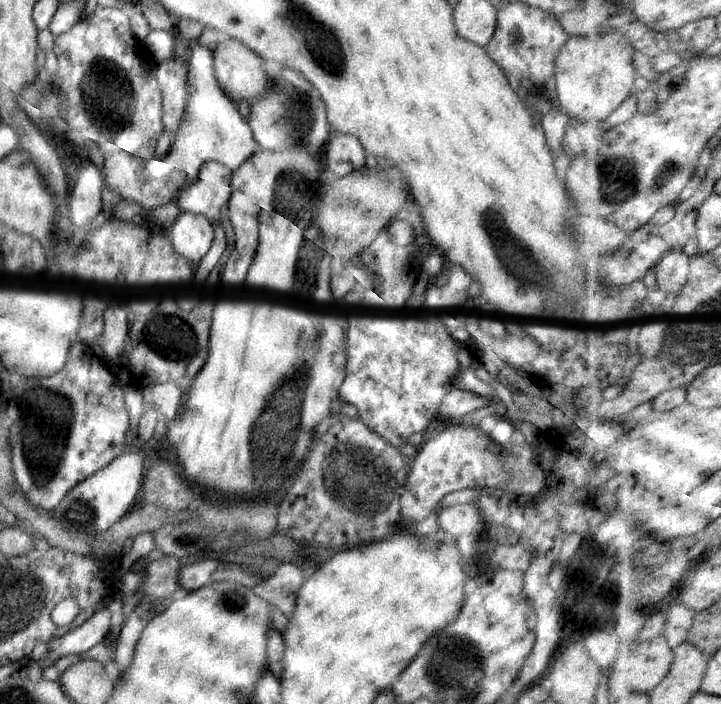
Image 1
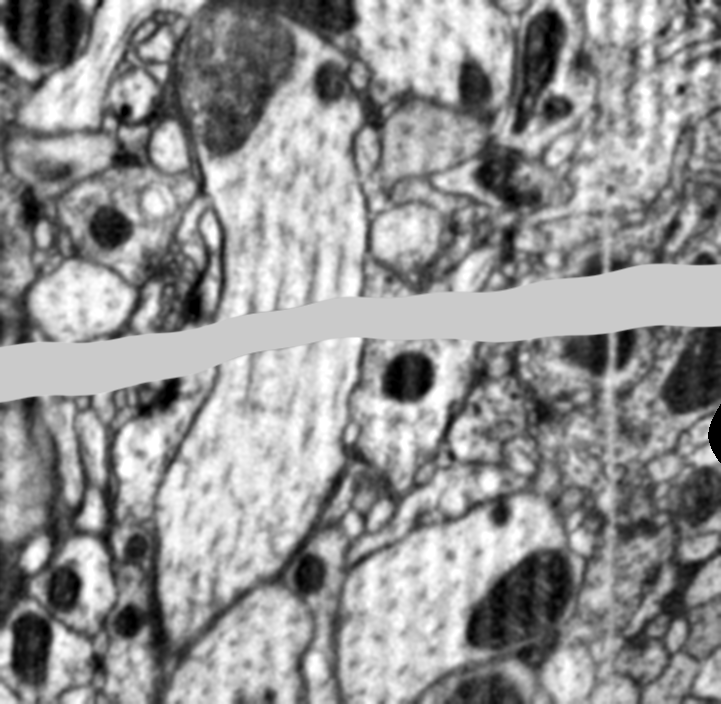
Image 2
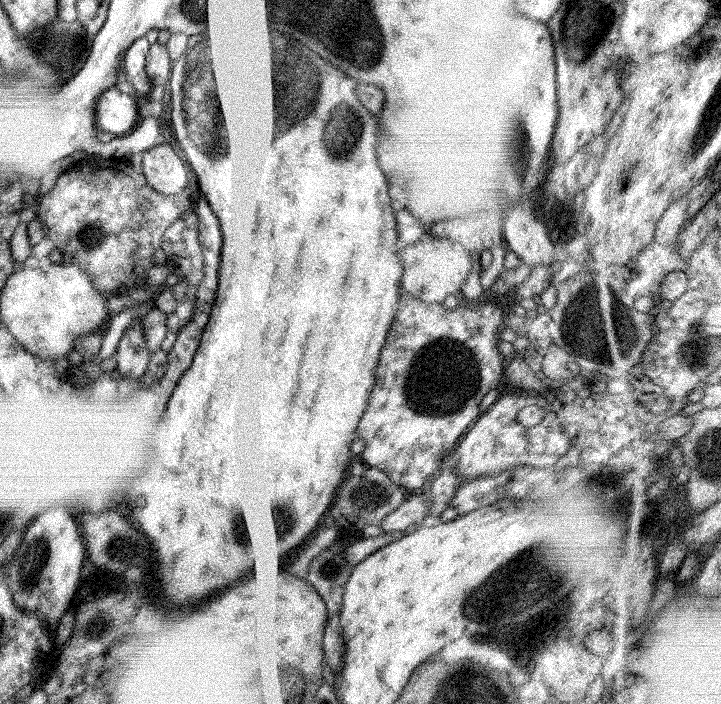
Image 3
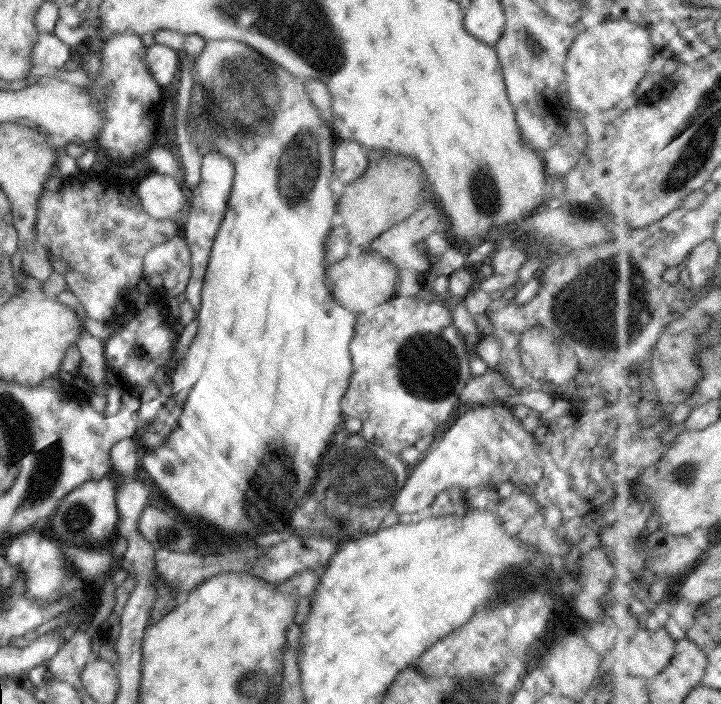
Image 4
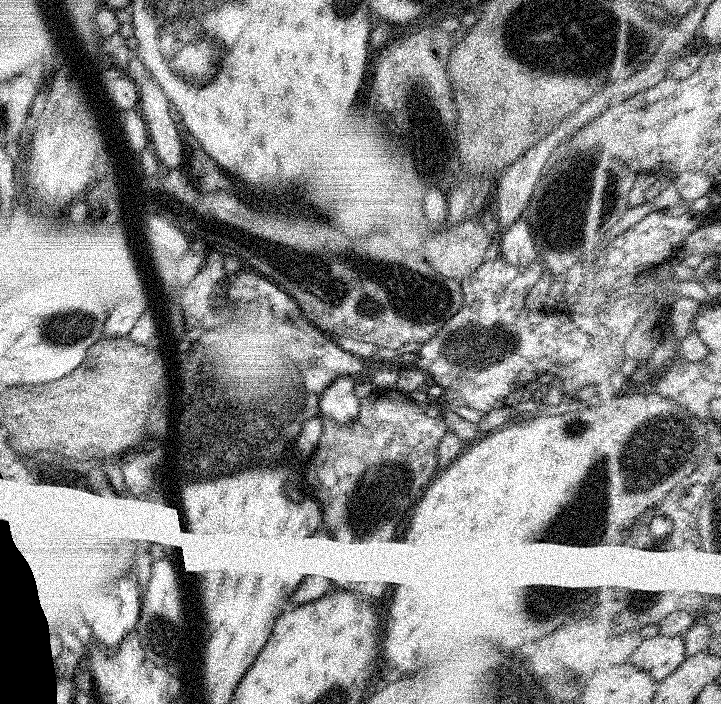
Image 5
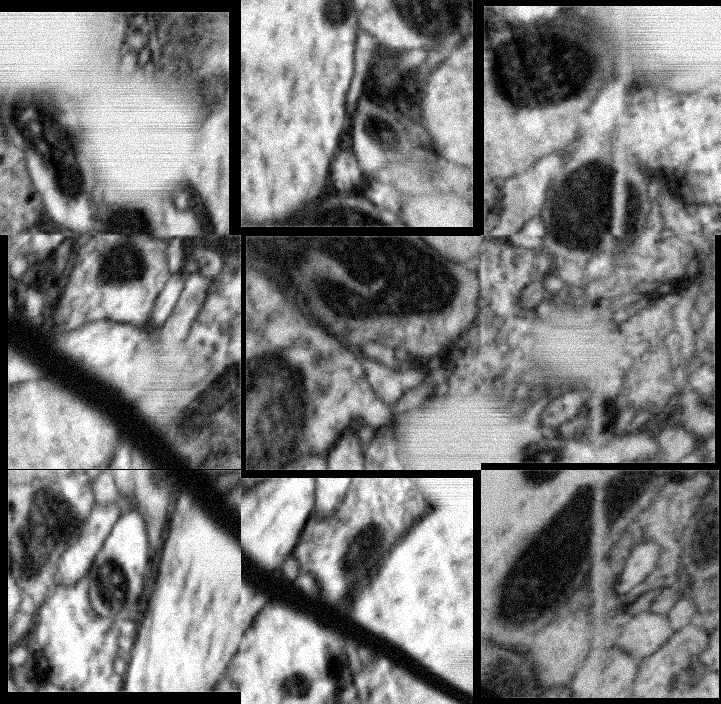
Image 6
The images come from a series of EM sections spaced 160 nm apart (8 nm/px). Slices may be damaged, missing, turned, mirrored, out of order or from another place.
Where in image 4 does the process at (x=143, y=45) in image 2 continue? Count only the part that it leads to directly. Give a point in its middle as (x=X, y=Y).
(x=163, y=62)

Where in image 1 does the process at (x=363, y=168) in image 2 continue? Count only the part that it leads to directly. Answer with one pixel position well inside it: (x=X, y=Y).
(x=344, y=154)

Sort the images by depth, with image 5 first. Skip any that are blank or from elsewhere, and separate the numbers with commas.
5, 6, 2, 3, 4, 1

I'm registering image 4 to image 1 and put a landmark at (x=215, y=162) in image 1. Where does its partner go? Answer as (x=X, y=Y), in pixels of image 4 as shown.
(x=218, y=158)

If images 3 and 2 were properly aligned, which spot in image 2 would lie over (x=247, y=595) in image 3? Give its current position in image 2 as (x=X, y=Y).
(x=231, y=608)

